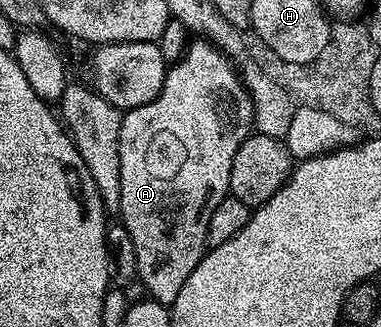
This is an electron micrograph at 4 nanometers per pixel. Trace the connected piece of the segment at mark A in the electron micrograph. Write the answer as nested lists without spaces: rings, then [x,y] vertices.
[[[201,37],[187,42],[185,53],[176,62],[167,66],[164,85],[155,99],[148,101],[148,105],[133,107],[123,114],[120,125],[120,205],[117,214],[122,215],[121,226],[128,229],[128,237],[132,237],[132,245],[136,249],[137,282],[142,283],[143,289],[146,290],[143,292],[157,303],[174,304],[176,297],[180,294],[180,289],[184,289],[184,281],[188,281],[188,273],[196,269],[196,265],[206,254],[208,250],[206,234],[208,233],[208,221],[212,217],[212,209],[216,209],[216,205],[220,205],[220,201],[224,201],[230,194],[232,161],[236,157],[236,149],[240,149],[242,142],[252,133],[253,122],[254,106],[250,95],[246,92],[246,86],[242,83],[238,68],[227,59],[224,52],[219,51],[214,44],[206,42]]]

